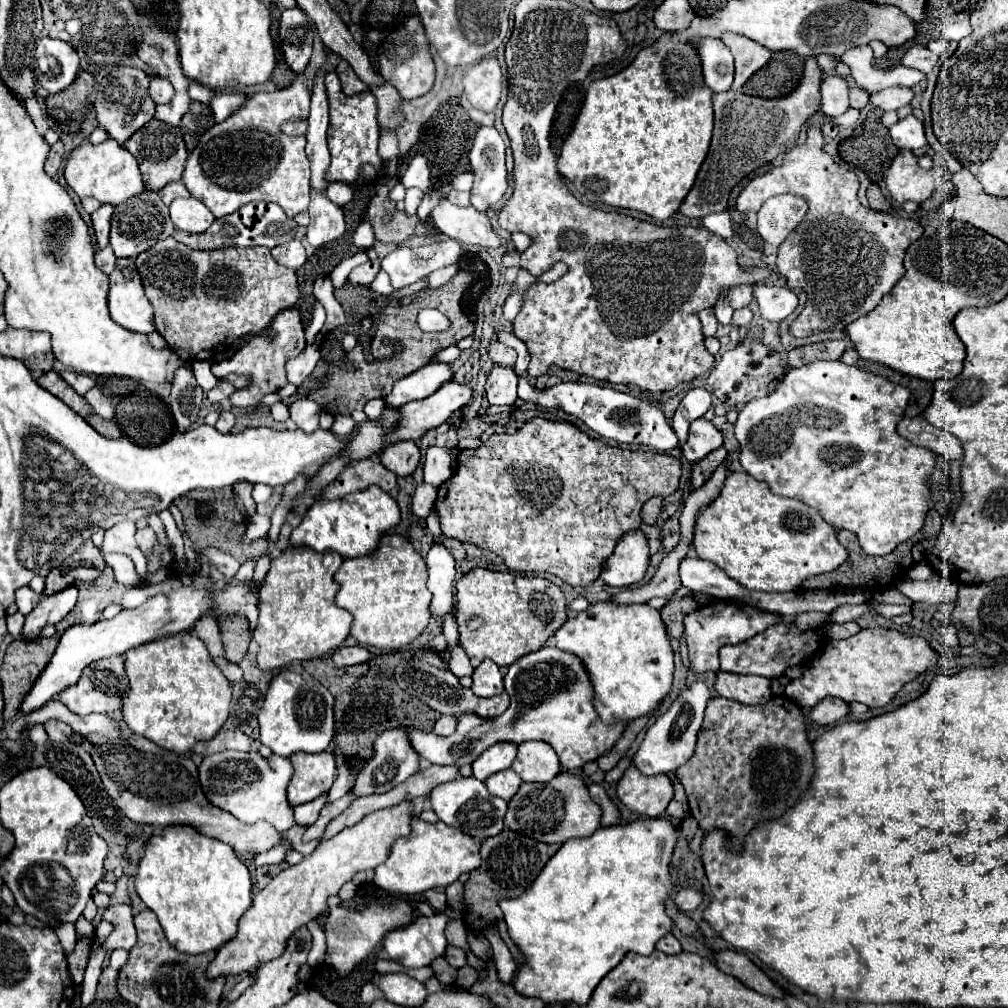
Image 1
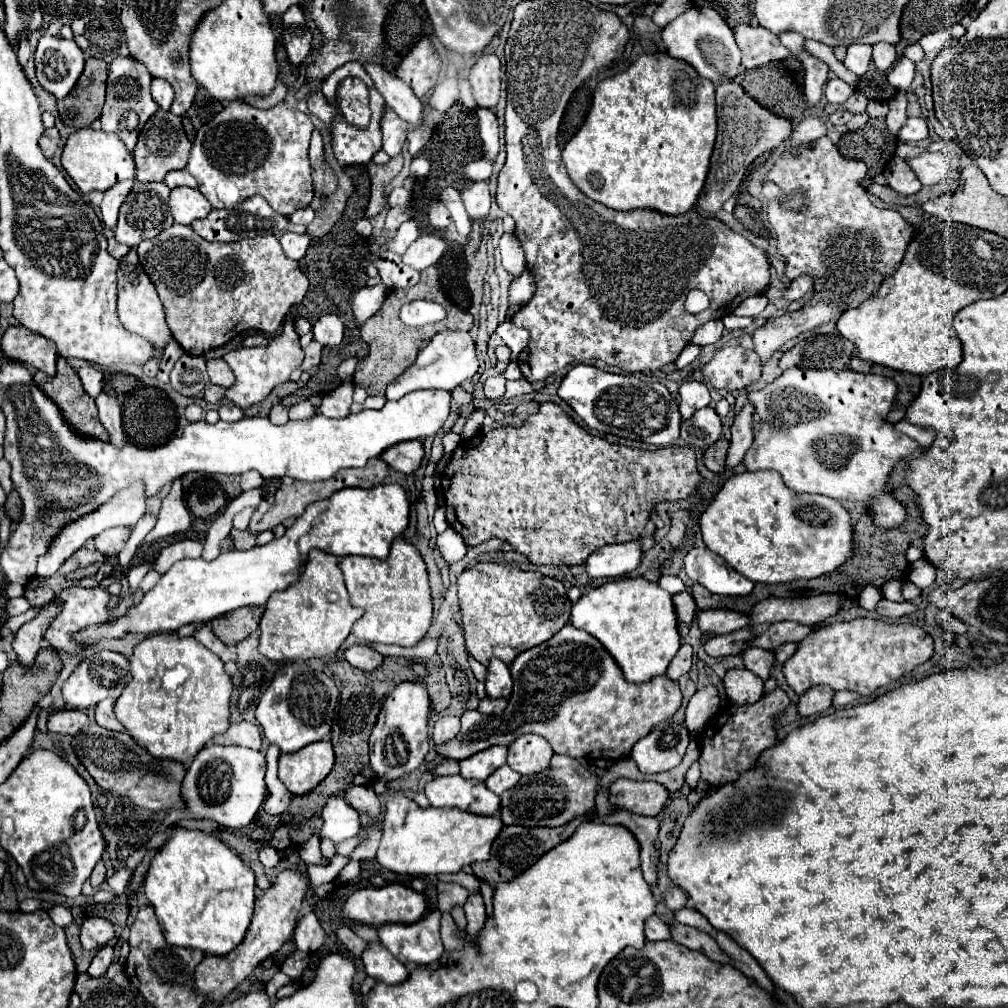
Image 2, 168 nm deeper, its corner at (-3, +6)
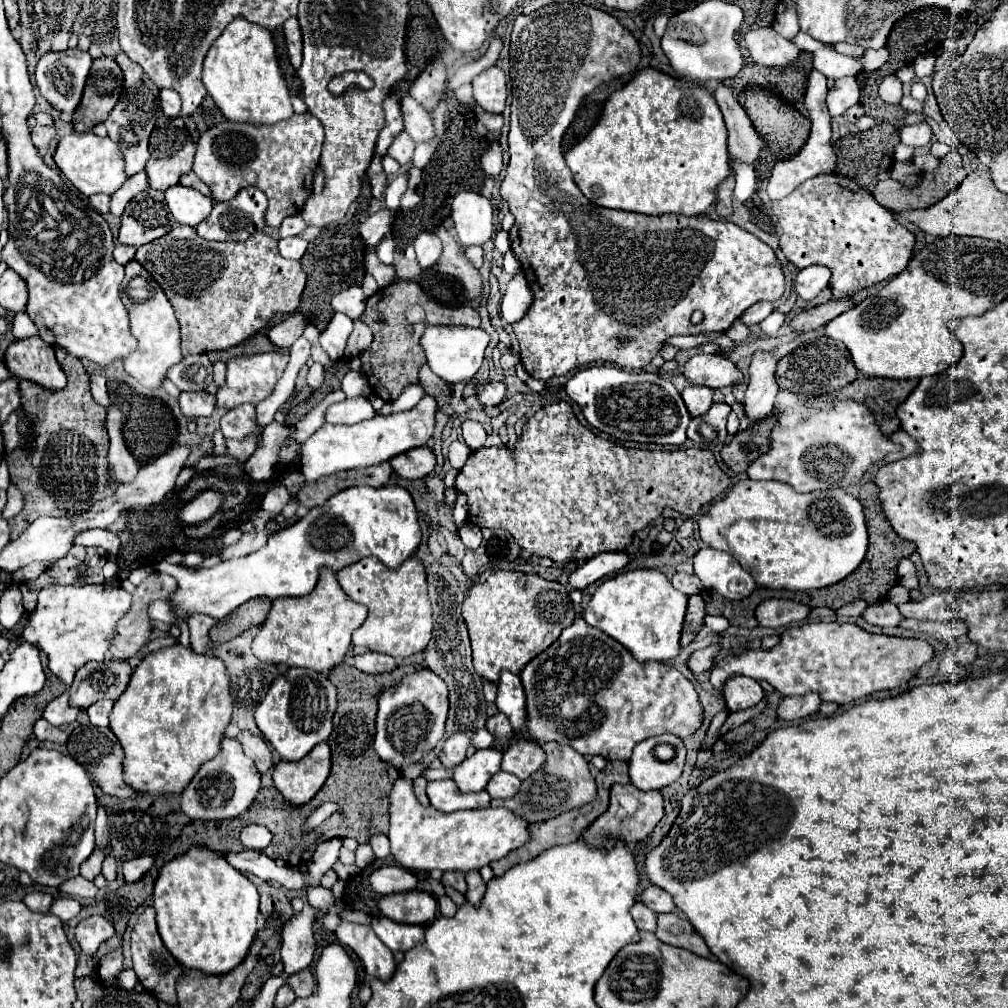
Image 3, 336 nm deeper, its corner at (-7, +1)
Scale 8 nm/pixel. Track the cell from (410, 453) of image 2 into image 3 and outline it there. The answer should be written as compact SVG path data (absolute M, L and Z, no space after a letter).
M417 447L393 457L389 463L403 479L423 479L433 471L435 455L429 447Z

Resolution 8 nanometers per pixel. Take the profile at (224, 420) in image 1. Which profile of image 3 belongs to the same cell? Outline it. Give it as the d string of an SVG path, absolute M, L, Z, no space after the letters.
M239 405L227 411L221 417L221 433L227 439L243 439L247 437L247 433L261 433L259 425L255 425L255 407Z

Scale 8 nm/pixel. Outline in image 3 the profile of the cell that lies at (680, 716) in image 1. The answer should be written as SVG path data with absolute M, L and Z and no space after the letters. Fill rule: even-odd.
M659 735L635 745L633 755L629 759L629 777L631 783L641 791L663 789L681 777L685 765L685 745L679 737ZM659 743L669 743L675 747L675 757L671 761L661 761L655 757L653 749Z

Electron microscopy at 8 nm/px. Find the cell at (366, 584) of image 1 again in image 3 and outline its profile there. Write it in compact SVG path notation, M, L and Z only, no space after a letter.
M413 555L407 561L403 561L401 567L389 569L385 567L377 557L365 557L337 573L337 581L341 589L347 593L349 599L355 603L363 603L369 609L369 617L365 623L355 629L353 633L353 645L363 645L369 651L385 653L391 657L411 657L427 647L433 635L433 617L431 617L431 603L427 597L427 577L425 577L425 567L423 563Z

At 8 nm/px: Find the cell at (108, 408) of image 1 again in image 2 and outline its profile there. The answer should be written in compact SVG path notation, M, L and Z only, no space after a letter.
M101 392L95 398L95 402L97 402L97 408L99 408L99 420L107 428L111 442L121 446L123 440L125 440L125 432L123 432L123 426L121 426L123 422L121 422L121 406L119 406L119 402L113 396L105 394L105 392Z

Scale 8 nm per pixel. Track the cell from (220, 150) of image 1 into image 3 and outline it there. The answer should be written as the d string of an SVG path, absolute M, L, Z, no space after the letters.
M311 113L293 115L277 125L223 121L207 129L197 141L193 171L211 187L213 201L231 201L243 187L259 187L269 199L265 221L269 227L279 227L285 217L299 213L311 195L321 145L323 125Z

